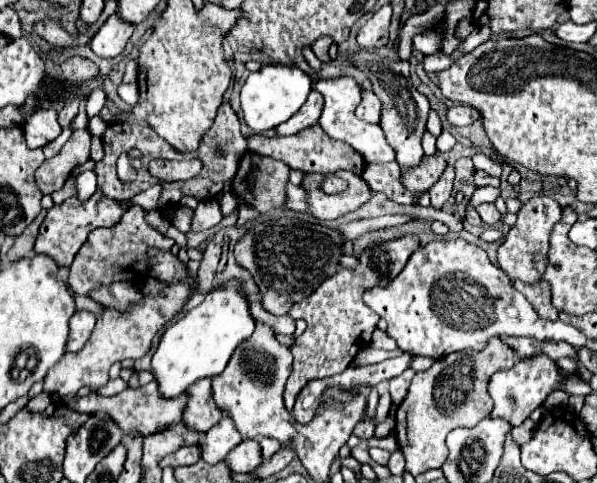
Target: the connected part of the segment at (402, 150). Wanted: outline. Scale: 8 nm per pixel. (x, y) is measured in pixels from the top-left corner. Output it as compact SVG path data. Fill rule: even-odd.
M360 49L358 53L352 53L350 63L354 67L358 67L362 73L366 73L366 77L372 81L372 91L382 101L380 127L382 127L388 143L396 151L398 165L400 167L418 165L420 157L424 155L420 141L422 141L422 133L426 129L430 103L422 93L418 93L412 87L412 83L410 83L410 63L380 57L376 51L364 51L364 49Z

